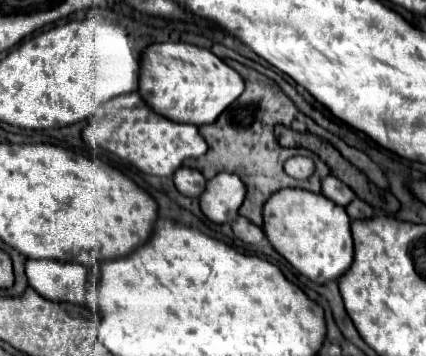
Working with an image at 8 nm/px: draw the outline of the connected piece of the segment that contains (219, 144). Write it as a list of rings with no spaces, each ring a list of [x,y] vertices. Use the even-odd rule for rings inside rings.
[[[250,68],[242,70],[242,74],[246,80],[244,94],[228,110],[224,110],[224,114],[220,114],[220,118],[216,122],[200,126],[200,134],[204,136],[204,140],[210,146],[208,154],[202,158],[196,158],[196,160],[186,160],[186,166],[198,168],[206,176],[206,180],[210,180],[212,176],[216,176],[220,172],[232,172],[232,174],[240,176],[248,188],[248,196],[240,208],[240,214],[262,228],[262,208],[264,208],[268,196],[272,196],[272,192],[278,192],[282,188],[308,188],[310,192],[320,192],[322,180],[330,174],[330,168],[310,150],[282,148],[274,136],[274,126],[278,122],[294,126],[294,128],[304,128],[306,132],[312,132],[312,134],[320,134],[320,132],[324,134],[324,128],[320,128],[312,118],[302,114],[296,108],[296,104],[270,78],[258,74]],[[298,154],[312,158],[316,164],[316,174],[310,176],[308,180],[292,180],[282,170],[282,160],[288,160],[290,156],[298,156]]]

